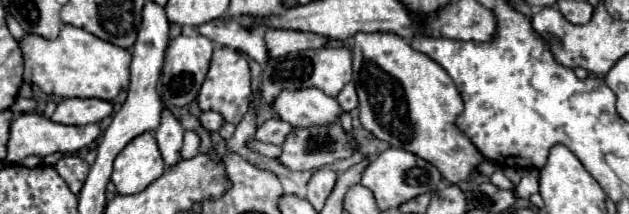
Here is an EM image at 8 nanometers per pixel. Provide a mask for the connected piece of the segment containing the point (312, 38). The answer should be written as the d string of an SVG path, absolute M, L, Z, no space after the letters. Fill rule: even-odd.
M266 29L266 47L268 55L272 59L282 57L292 51L302 51L302 49L320 49L328 45L328 37L308 33L308 31L292 31L292 29Z

